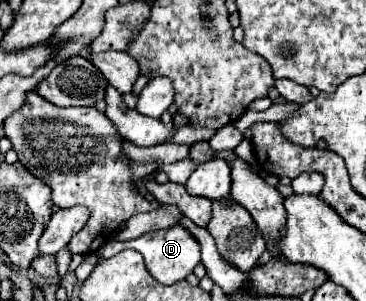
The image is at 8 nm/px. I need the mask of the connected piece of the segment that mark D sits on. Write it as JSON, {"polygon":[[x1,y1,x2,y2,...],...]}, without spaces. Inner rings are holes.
{"polygon":[[174,225,170,229,160,229,158,233,144,233,142,237,130,239,130,241,114,241,114,239,110,239,100,249,100,255,106,259,106,257,112,257,114,253,120,253,124,249,134,249,134,251,142,253,150,275,156,281,160,281,162,285,174,285,174,283,186,279,194,271,194,267,200,263,200,245,194,239,194,235,188,233,188,229,184,229,182,225]]}

